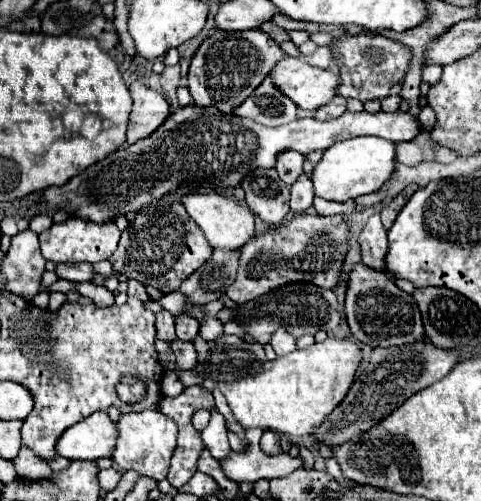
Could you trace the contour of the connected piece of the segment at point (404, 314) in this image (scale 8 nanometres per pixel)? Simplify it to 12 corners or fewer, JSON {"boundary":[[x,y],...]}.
{"boundary":[[357,264],[345,312],[371,348],[423,338],[411,294]]}

